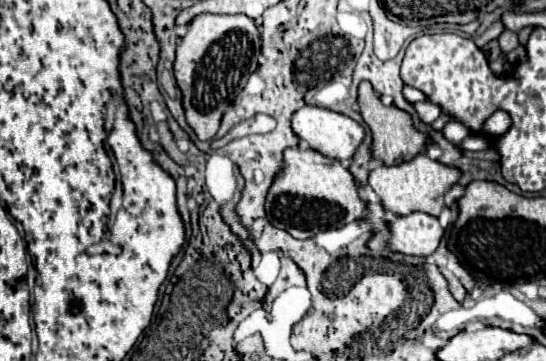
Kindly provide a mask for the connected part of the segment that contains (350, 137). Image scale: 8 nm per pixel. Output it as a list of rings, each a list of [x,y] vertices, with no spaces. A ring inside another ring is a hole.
[[[305,105],[305,107],[297,109],[291,117],[291,129],[299,139],[309,143],[309,147],[313,151],[317,151],[325,157],[339,159],[339,161],[349,161],[363,139],[363,127],[359,123],[355,123],[353,119],[349,119],[341,113],[335,113],[331,109],[321,109],[315,105]]]

